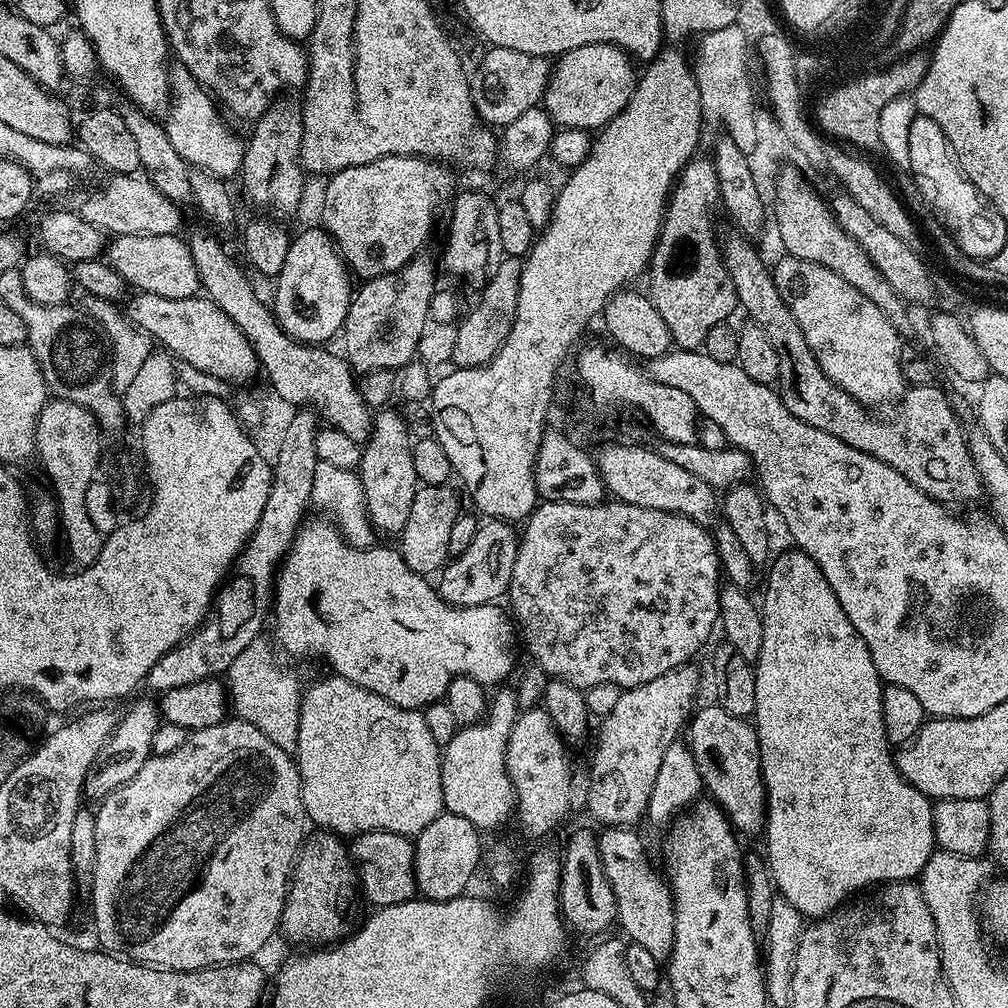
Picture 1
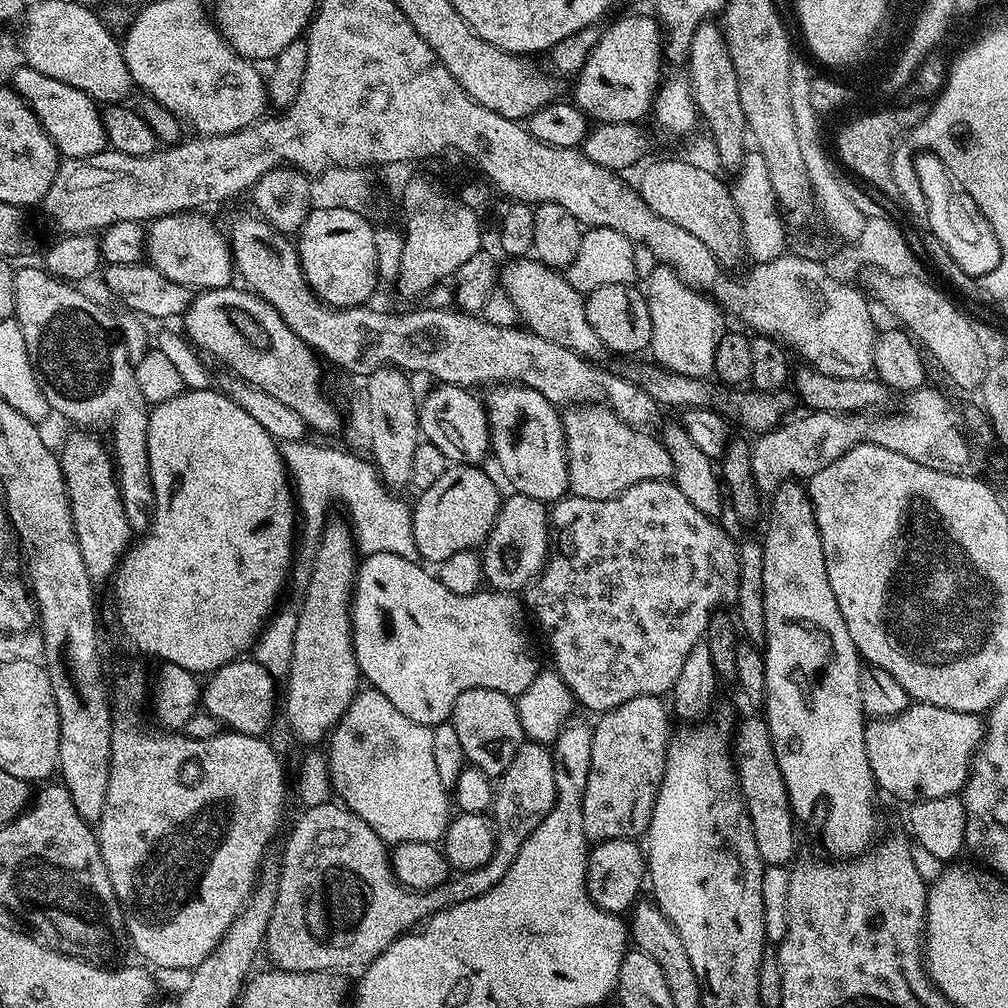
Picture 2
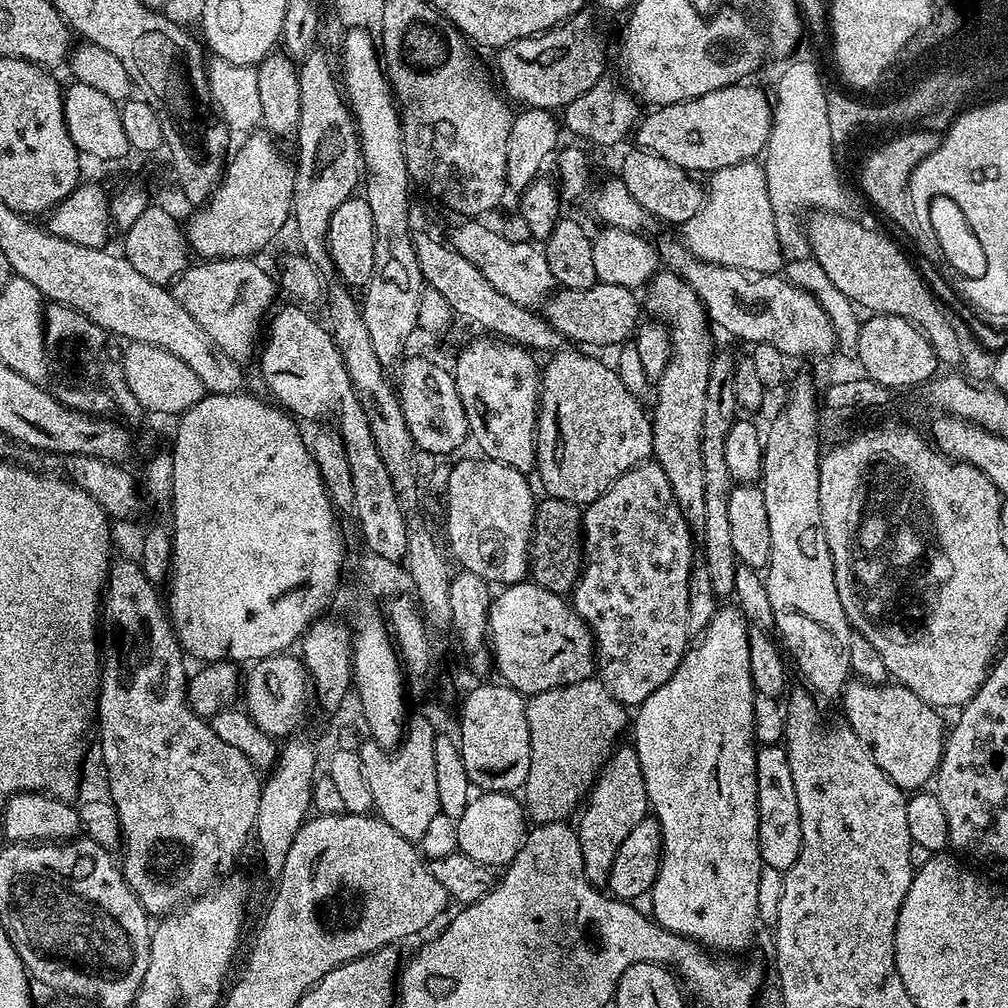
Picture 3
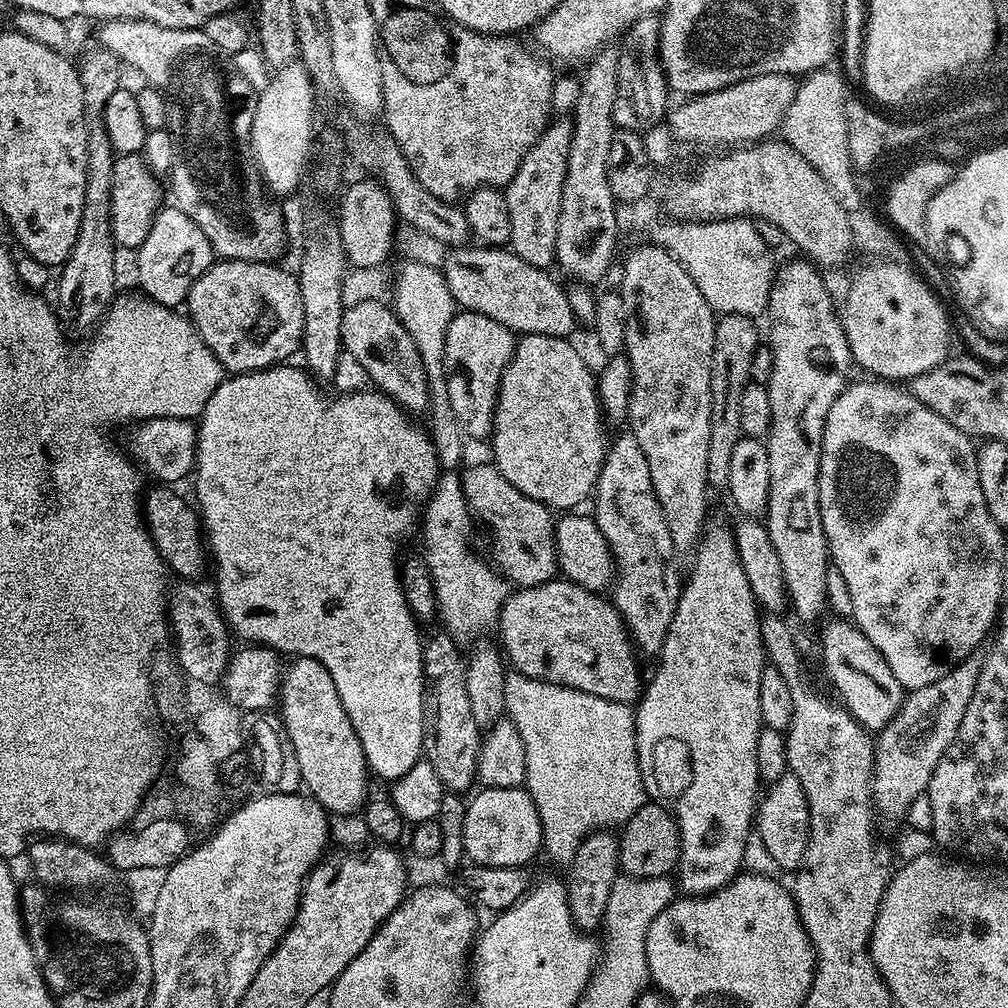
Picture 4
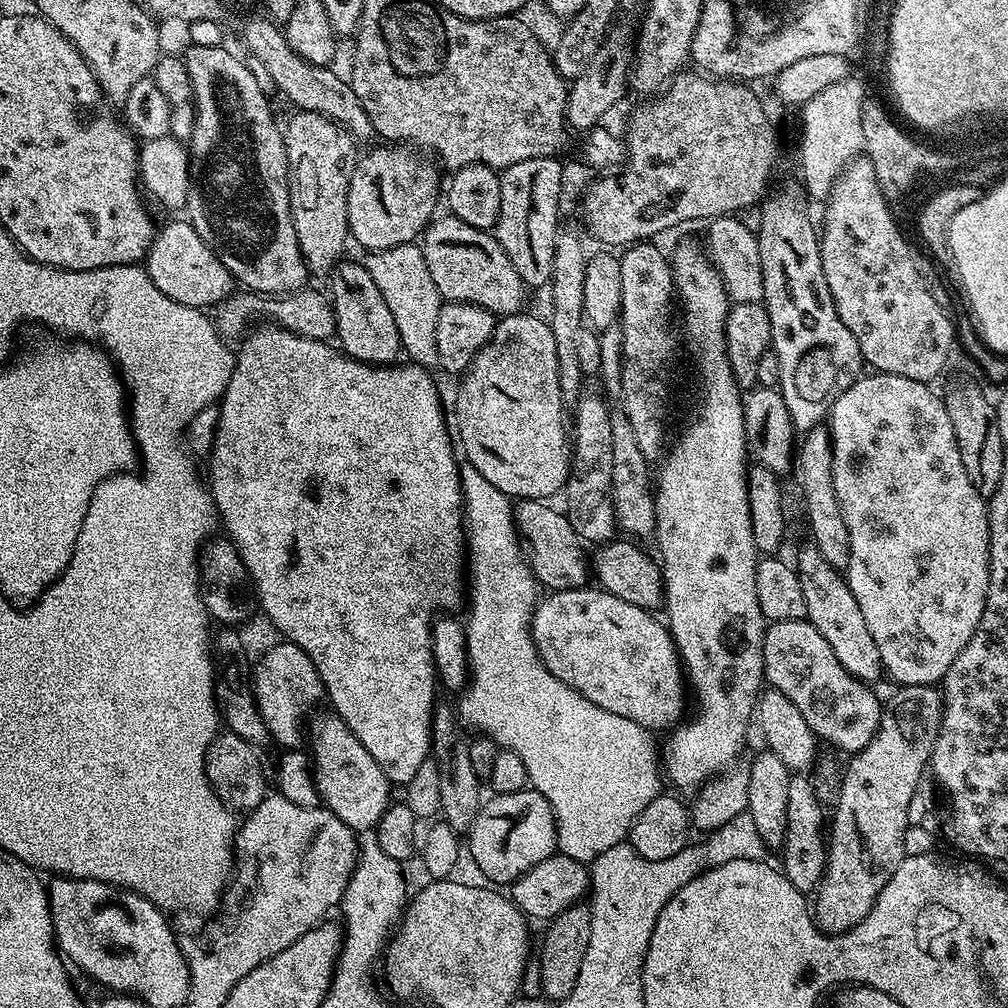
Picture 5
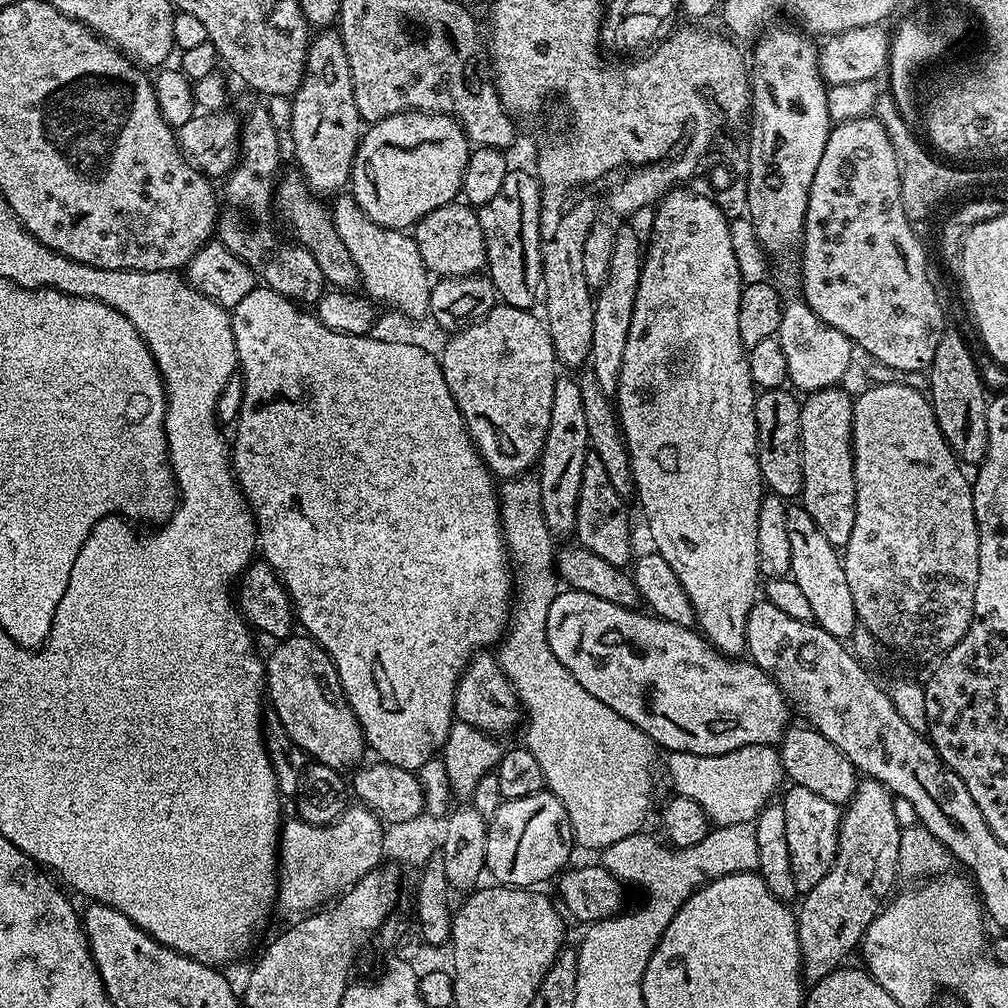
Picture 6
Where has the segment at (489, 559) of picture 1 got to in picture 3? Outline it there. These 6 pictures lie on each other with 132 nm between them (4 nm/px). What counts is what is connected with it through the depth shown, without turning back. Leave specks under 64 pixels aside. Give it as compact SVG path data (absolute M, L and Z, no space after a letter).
M544 498L536 505L531 528L530 576L551 592L571 593L582 571L582 512L565 500Z

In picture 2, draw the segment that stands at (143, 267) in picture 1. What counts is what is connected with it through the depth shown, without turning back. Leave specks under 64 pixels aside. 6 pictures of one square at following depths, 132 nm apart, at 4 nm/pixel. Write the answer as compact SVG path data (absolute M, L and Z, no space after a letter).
M195 211L175 212L172 216L159 216L151 221L146 228L146 260L156 268L170 282L178 282L182 286L193 290L206 288L227 288L234 280L234 265L232 253L223 235L216 236L216 232L204 220L199 220Z

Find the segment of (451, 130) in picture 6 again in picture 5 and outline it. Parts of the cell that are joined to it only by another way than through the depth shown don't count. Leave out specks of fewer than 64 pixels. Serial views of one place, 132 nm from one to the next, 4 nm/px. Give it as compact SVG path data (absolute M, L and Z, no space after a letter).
M384 146L376 148L359 157L356 169L350 178L350 194L348 195L348 230L353 241L368 248L369 253L381 252L394 246L411 244L428 227L430 221L437 215L436 199L442 196L441 169L435 163L427 160L427 155L421 154L412 146Z

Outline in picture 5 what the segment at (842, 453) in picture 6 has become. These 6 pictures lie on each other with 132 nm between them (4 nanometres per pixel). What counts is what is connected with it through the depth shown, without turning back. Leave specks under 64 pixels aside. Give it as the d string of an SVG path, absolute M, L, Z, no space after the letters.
M817 426L803 433L798 444L798 472L800 468L800 492L804 495L804 512L808 515L808 528L812 531L811 543L834 566L834 570L847 573L850 566L850 530L846 530L846 518L842 518L842 506L834 494L832 473L832 433L827 427Z

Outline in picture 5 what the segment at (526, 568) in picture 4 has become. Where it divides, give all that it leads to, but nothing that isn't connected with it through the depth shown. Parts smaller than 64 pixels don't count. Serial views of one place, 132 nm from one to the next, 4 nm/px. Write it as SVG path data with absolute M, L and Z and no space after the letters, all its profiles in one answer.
M522 500L515 505L516 531L520 533L524 556L536 575L536 583L545 589L565 592L585 587L590 580L589 553L584 553L585 545L567 515L552 506L542 500Z

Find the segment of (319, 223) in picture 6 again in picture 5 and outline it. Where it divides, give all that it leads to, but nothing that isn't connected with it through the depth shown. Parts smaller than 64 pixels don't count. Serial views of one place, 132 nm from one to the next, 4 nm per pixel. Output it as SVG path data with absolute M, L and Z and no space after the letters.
M341 262L332 269L332 292L330 299L336 311L335 339L340 340L339 347L345 356L353 356L364 364L397 363L401 355L400 335L398 326L394 326L394 314L390 314L390 306L382 298L382 290L370 278L370 270L363 263L347 264Z

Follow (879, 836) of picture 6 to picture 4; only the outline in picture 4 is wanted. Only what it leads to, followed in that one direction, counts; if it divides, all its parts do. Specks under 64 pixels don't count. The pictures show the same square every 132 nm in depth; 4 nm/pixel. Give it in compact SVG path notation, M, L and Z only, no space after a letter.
M979 651L971 654L954 665L938 682L930 682L930 686L913 688L900 703L898 714L892 721L881 728L874 740L876 757L872 763L872 802L877 813L880 812L888 820L903 821L910 810L911 803L919 795L927 793L928 783L934 774L934 766L946 754L946 750L954 742L958 734L958 726L966 714L966 706L970 706L970 698L974 698L974 686L978 686L978 674L982 674L984 656Z

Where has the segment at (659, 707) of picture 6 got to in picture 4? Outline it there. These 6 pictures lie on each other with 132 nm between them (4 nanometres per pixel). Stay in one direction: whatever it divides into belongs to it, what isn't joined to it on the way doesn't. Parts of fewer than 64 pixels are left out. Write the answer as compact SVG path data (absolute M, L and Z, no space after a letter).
M553 578L533 588L520 588L513 591L502 606L499 628L500 640L504 643L503 655L507 663L512 663L511 667L523 676L544 680L548 684L561 684L619 704L631 705L639 701L642 695L640 668L636 665L637 649L628 634L624 617L611 599L603 595L587 592L582 586L563 578Z

